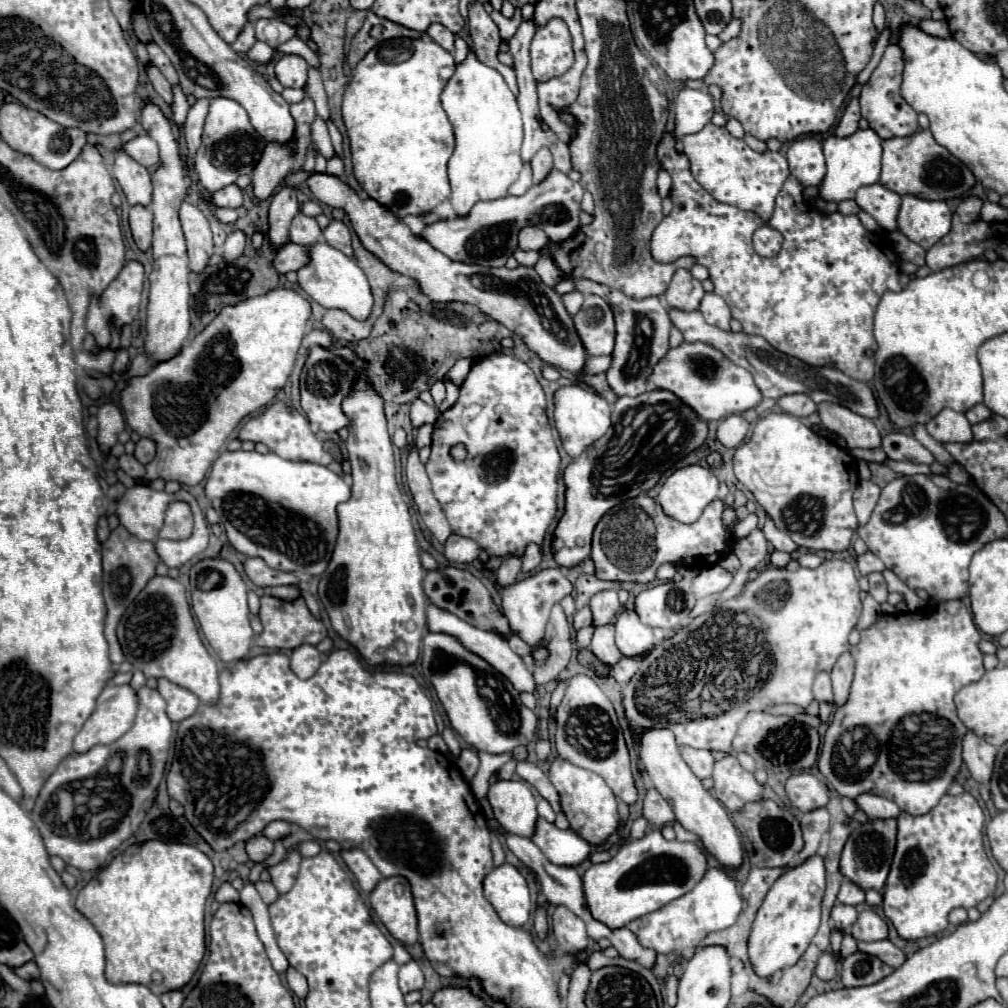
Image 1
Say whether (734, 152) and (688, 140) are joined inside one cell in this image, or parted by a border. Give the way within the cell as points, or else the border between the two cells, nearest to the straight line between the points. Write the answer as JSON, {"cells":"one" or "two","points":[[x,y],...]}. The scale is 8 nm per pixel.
{"cells":"one","points":[[701,148]]}

